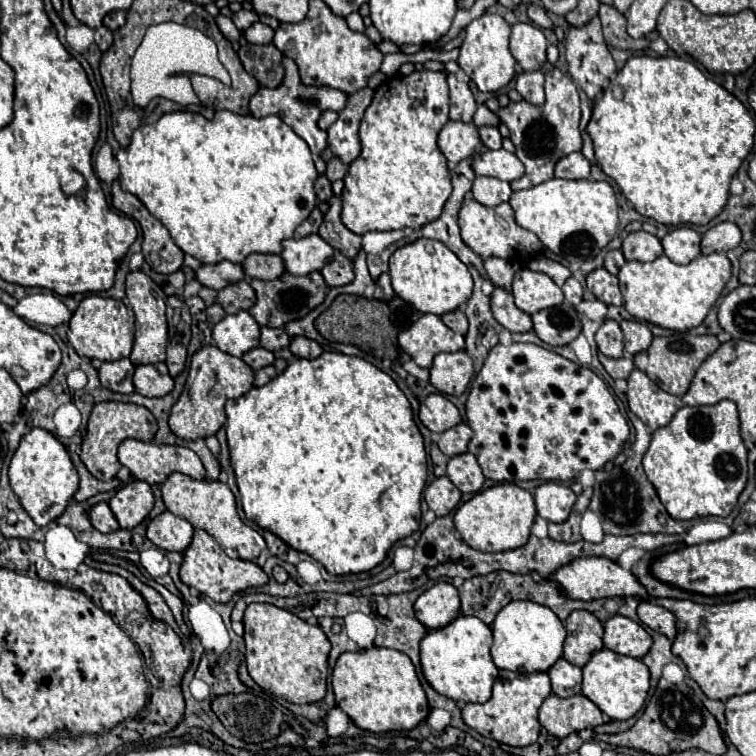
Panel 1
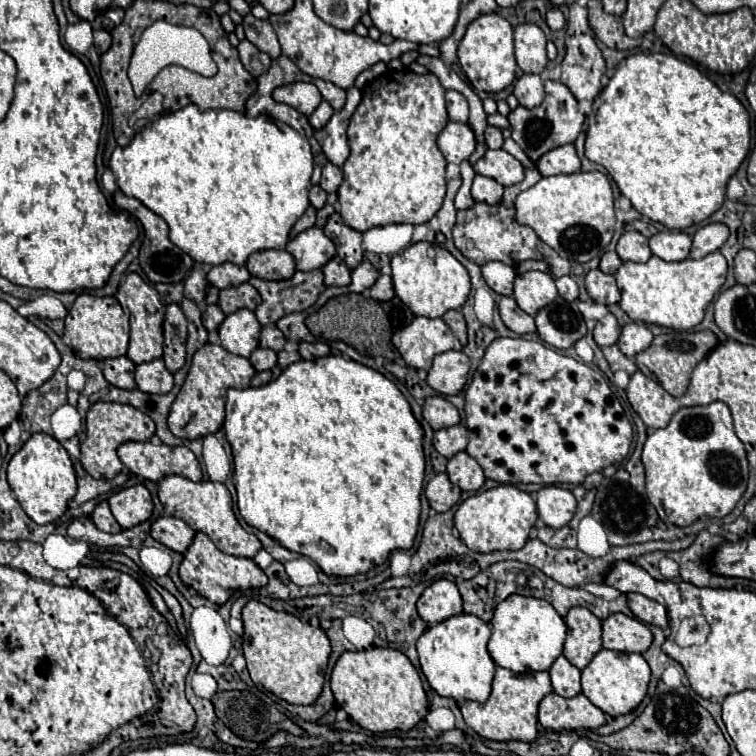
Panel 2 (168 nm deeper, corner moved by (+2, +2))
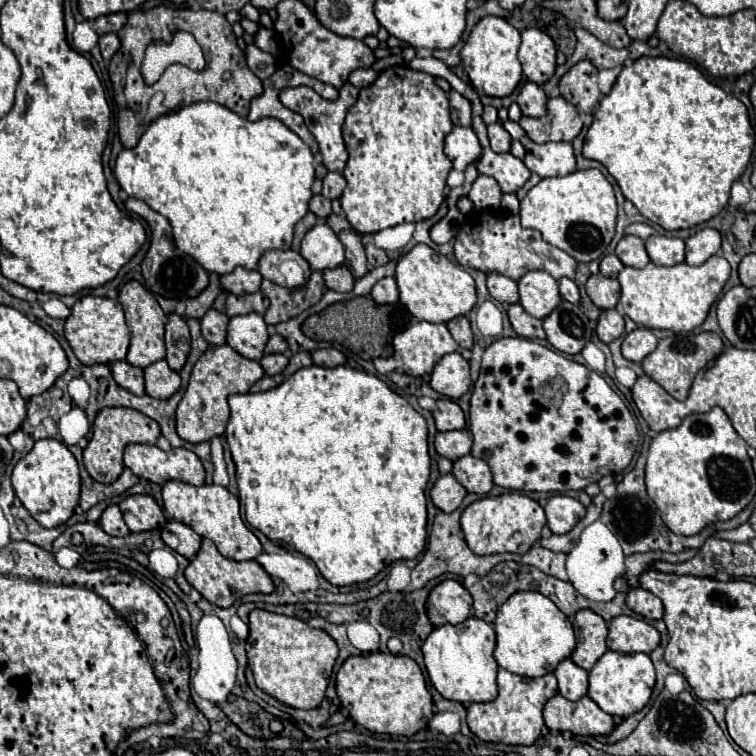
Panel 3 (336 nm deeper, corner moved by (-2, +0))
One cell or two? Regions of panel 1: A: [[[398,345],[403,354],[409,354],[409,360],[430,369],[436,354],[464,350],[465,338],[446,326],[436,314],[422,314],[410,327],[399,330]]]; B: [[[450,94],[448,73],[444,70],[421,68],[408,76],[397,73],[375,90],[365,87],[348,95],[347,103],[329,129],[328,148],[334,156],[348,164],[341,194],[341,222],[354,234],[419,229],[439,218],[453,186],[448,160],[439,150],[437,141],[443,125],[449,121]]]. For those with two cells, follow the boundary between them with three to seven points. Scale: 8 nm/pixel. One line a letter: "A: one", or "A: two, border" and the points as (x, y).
A: one
B: two, border (374, 90), (374, 96), (362, 115), (358, 129), (361, 149), (350, 165)

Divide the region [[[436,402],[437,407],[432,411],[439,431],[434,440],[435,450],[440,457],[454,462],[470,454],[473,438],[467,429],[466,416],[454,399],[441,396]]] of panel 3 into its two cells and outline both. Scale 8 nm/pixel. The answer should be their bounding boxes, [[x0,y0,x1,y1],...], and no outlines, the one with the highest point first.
[[432,396,467,432],[434,428,473,462]]

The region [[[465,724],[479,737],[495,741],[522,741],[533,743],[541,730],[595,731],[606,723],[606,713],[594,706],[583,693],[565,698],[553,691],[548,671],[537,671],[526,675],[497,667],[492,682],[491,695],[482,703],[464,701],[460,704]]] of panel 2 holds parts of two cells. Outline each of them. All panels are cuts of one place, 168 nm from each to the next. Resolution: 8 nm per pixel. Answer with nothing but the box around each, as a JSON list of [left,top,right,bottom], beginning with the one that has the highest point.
[[460,667,554,743],[538,692,606,731]]

